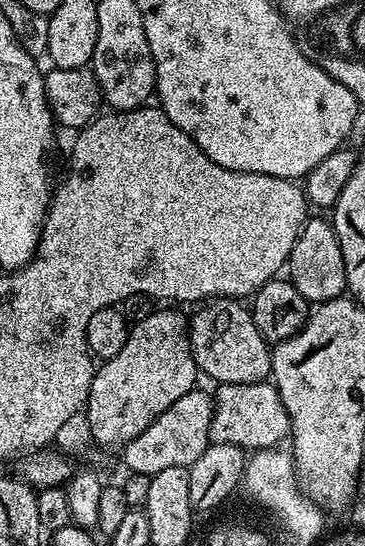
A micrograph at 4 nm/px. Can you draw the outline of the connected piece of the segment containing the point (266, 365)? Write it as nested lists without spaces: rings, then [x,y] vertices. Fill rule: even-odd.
[[[223,296],[206,303],[195,315],[189,318],[191,356],[196,367],[203,370],[215,384],[249,384],[262,382],[271,373],[271,350],[267,339],[257,332],[253,316],[246,305],[239,300]]]

